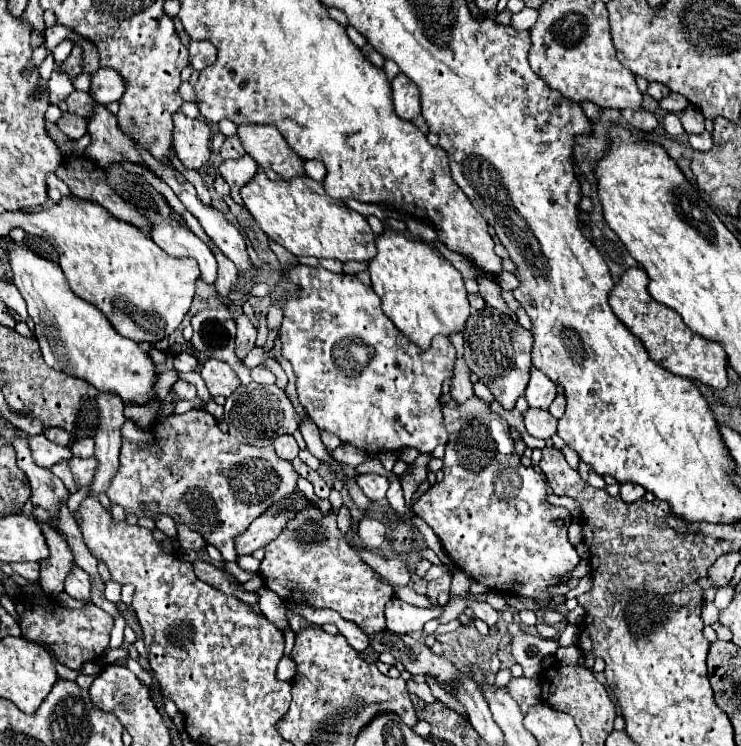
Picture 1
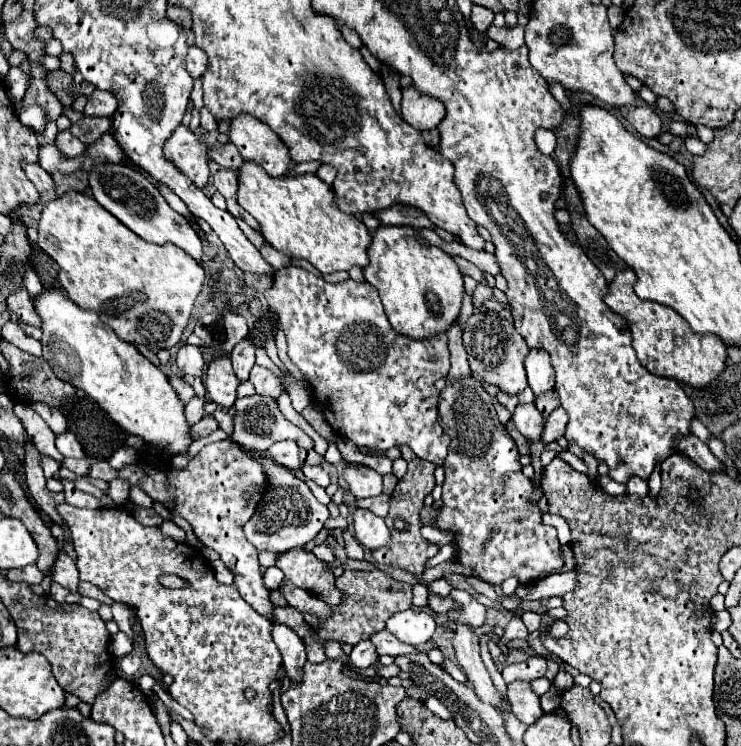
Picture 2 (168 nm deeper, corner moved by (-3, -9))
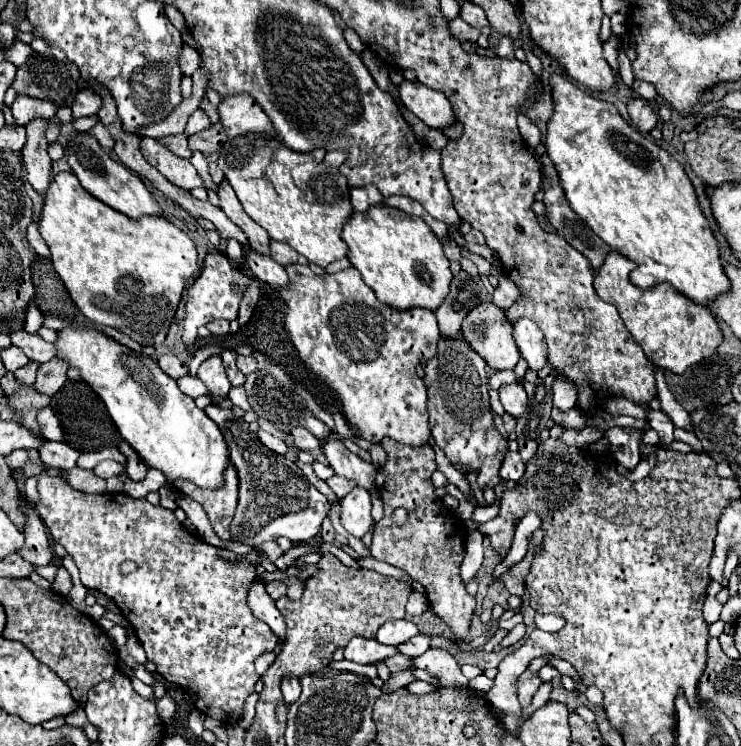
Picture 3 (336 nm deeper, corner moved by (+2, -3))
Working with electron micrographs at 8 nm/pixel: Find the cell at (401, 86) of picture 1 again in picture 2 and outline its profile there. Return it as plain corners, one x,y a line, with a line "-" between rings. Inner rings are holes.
415,87
403,89
401,111
403,111
403,119
419,131
435,129
445,117
445,105
439,99
433,99
417,91

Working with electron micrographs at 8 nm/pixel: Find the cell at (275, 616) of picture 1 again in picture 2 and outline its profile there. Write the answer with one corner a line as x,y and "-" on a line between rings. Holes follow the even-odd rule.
273,623
273,641
277,643
277,647
283,655
283,667
285,667
287,677
291,679
291,683
301,683
303,667
307,661
307,653
305,653
305,645
303,645
301,637
295,635
295,631
291,627

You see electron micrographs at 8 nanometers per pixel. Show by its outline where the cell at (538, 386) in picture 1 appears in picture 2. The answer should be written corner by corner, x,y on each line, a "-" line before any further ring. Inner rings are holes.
529,349
525,357
525,371
529,379
529,387
535,395
547,393
555,385
555,373
551,367
551,357
543,349

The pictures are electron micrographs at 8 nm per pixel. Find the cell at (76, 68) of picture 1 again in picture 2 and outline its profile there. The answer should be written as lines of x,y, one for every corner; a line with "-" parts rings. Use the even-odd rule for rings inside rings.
59,69
47,71
47,85
53,91
53,95
61,101
63,107
71,107
73,101
77,99
75,81
73,81
73,77
69,73
63,73

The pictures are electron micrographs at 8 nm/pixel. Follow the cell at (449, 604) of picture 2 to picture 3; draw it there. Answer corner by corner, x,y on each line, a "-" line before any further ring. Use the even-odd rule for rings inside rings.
382,439
382,447
388,453
388,461
378,471
376,487
384,501
384,517
374,527
370,553
374,559
400,567
412,579
420,581
428,591
430,609
444,619
456,643
464,643
470,635
470,621
476,609
476,599
468,595
458,569
464,559
466,531
464,523
434,495
434,485
430,483
430,475
436,471
434,449
430,445
414,449
394,439
-
396,507
404,507
410,513
406,525
394,525
390,519

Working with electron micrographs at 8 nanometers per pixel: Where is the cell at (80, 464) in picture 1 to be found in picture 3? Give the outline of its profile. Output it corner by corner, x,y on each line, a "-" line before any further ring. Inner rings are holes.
100,461
100,463
94,467
94,473
96,473
98,477
102,477
102,479
110,479
110,477
114,477
114,475
124,473
124,467
122,467
120,463
116,463
116,461

